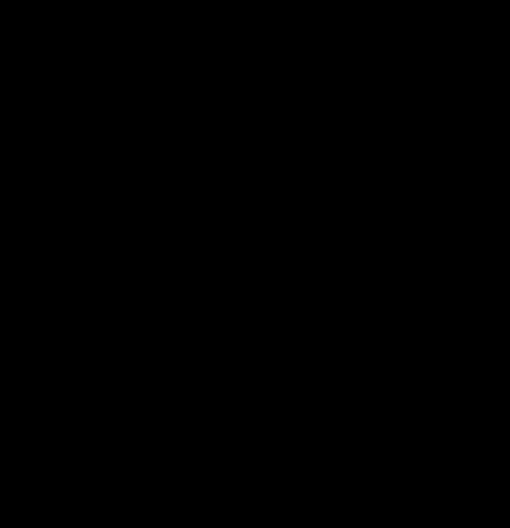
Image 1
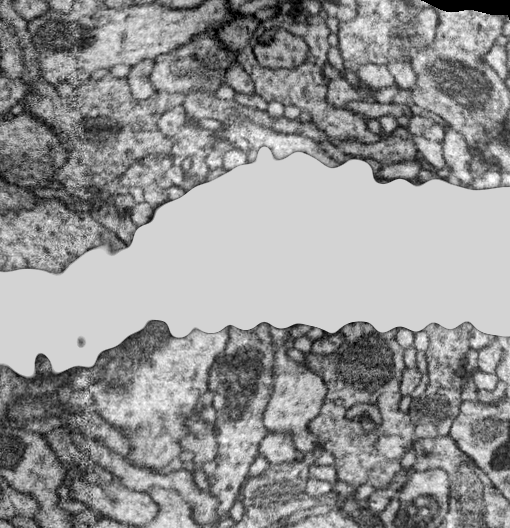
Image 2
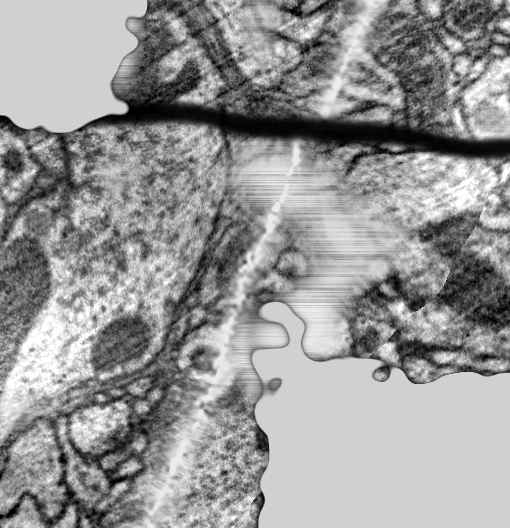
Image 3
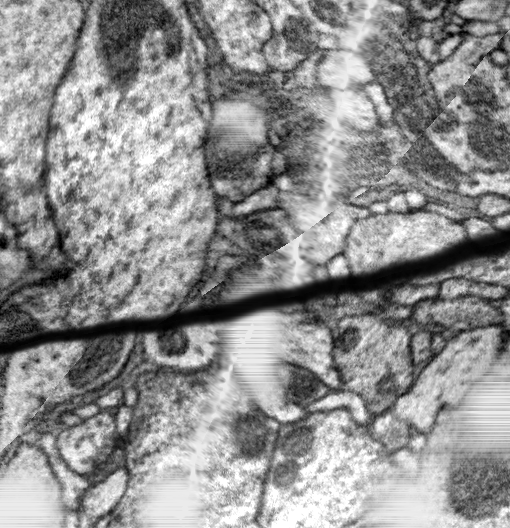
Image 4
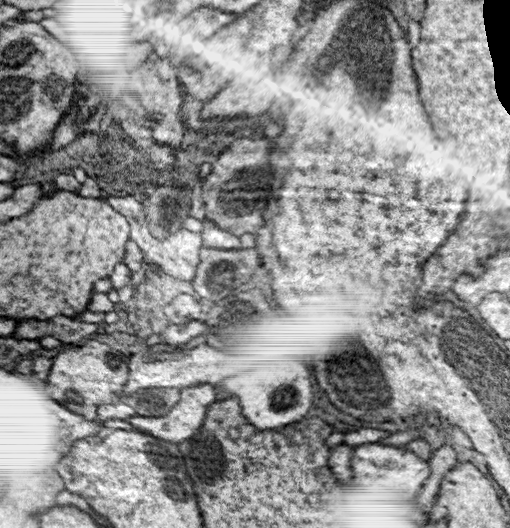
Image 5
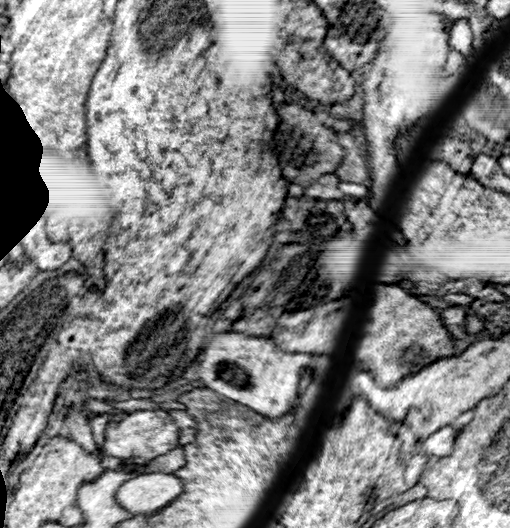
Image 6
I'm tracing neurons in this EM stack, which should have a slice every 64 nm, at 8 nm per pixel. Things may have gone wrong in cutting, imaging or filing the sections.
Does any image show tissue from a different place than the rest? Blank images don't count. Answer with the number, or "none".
2

